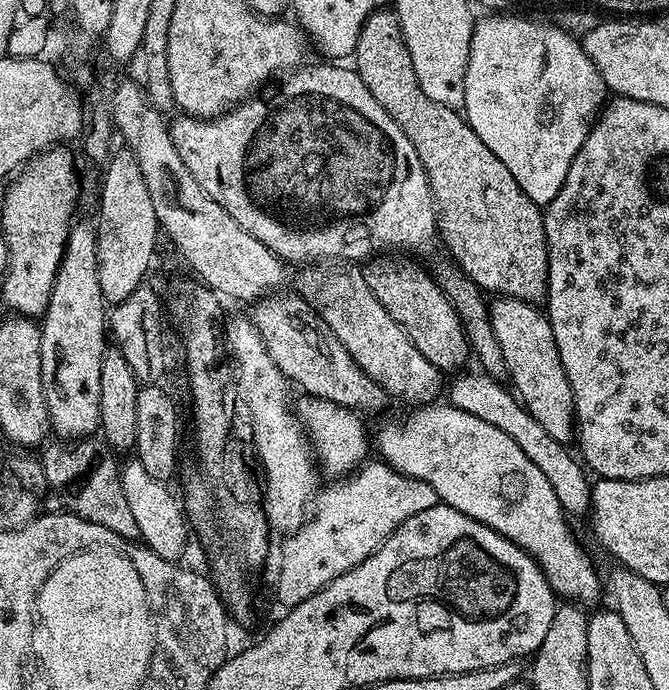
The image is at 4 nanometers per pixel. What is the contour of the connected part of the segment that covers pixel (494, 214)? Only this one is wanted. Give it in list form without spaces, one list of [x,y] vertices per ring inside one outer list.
[[[381,10],[370,14],[370,18],[366,18],[366,22],[362,26],[362,34],[358,34],[358,46],[354,53],[355,60],[354,70],[360,75],[362,82],[366,82],[366,90],[370,90],[370,94],[374,94],[378,106],[382,106],[382,110],[386,110],[386,114],[390,114],[390,118],[394,118],[394,122],[398,122],[402,134],[406,134],[406,138],[410,138],[410,146],[414,146],[414,150],[418,150],[418,158],[428,175],[432,201],[436,203],[436,226],[439,239],[442,244],[444,240],[449,254],[456,259],[457,266],[461,268],[459,271],[485,293],[492,292],[491,294],[499,296],[513,296],[528,304],[543,305],[548,294],[548,247],[546,246],[544,214],[541,205],[534,203],[522,190],[522,186],[518,186],[518,182],[514,182],[514,174],[510,174],[510,170],[506,170],[506,166],[502,166],[502,162],[498,162],[498,158],[494,158],[494,154],[486,147],[486,142],[482,142],[482,138],[478,138],[478,134],[474,134],[468,121],[457,109],[442,106],[442,102],[434,102],[434,98],[430,98],[426,94],[426,90],[422,90],[422,86],[418,86],[418,74],[414,74],[414,62],[410,62],[410,50],[406,46],[406,38],[402,34],[402,26],[398,22],[395,11]]]

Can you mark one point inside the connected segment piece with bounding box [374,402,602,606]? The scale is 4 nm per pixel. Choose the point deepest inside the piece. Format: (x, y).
(474, 467)

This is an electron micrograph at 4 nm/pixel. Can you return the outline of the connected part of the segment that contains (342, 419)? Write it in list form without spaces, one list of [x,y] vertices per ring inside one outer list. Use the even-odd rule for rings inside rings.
[[[301,395],[294,404],[294,411],[308,433],[308,442],[312,445],[318,468],[325,477],[343,478],[359,469],[360,465],[369,459],[370,432],[364,429],[361,418],[350,408],[336,405],[334,402],[320,400],[316,396]]]

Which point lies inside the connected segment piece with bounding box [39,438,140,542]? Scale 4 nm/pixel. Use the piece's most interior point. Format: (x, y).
(84, 473)

